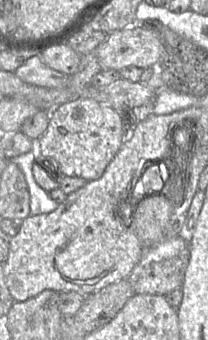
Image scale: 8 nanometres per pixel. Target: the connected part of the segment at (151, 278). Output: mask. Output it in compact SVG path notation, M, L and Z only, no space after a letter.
M172 189L165 194L153 194L137 201L130 227L142 245L142 256L133 268L128 280L135 294L166 295L182 287L186 268L190 259L190 245L180 236L167 238L166 227L172 211Z

